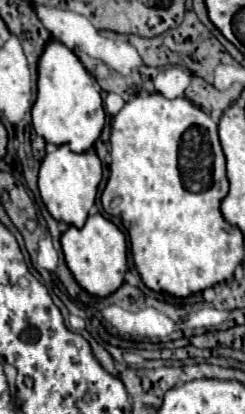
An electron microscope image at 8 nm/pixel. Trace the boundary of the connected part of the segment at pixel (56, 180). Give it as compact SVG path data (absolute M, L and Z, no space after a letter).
M68 145L56 147L52 153L48 153L40 165L40 195L44 205L48 207L50 215L56 221L62 221L72 227L84 227L88 213L96 201L96 191L102 181L102 163L96 155L96 151L86 153L74 153L68 149Z

